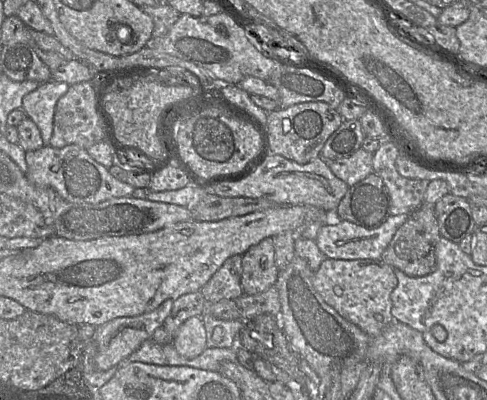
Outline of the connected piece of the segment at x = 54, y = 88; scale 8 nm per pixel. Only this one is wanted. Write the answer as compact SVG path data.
M49 80L23 97L22 110L39 128L44 145L50 145L55 107L69 87L65 82Z

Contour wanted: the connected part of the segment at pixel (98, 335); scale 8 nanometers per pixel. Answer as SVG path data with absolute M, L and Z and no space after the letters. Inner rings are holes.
M168 299L149 313L115 318L103 325L97 326L92 336L92 339L97 343L97 353L95 356L96 367L99 370L105 371L118 365L121 361L127 360L144 341L152 338L157 328L163 326L172 310L173 301L172 299Z

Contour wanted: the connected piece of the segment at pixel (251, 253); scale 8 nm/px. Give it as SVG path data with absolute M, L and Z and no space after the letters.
M267 237L242 255L241 286L245 295L260 294L278 279L273 237Z

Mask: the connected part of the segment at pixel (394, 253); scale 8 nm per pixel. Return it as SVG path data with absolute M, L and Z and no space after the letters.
M423 203L409 214L407 221L396 231L381 256L381 260L409 277L422 277L436 270L436 246L441 238L435 205Z

